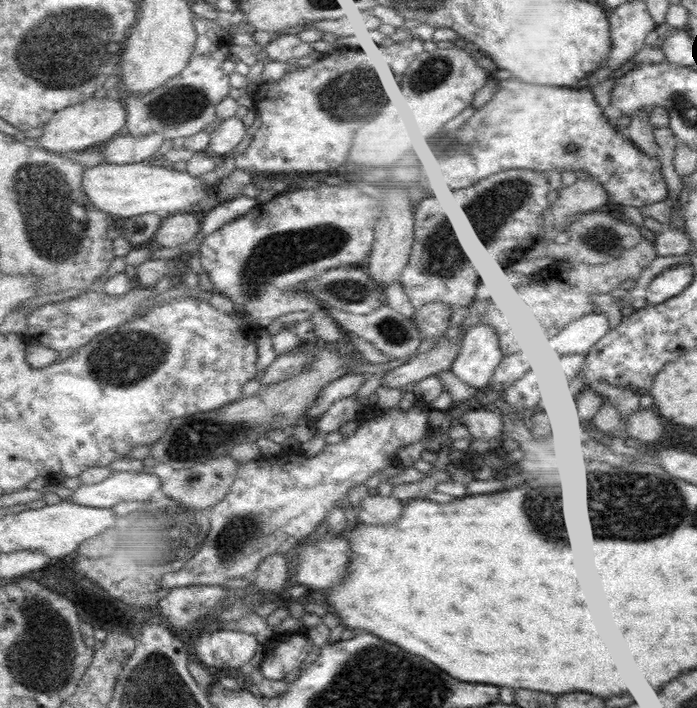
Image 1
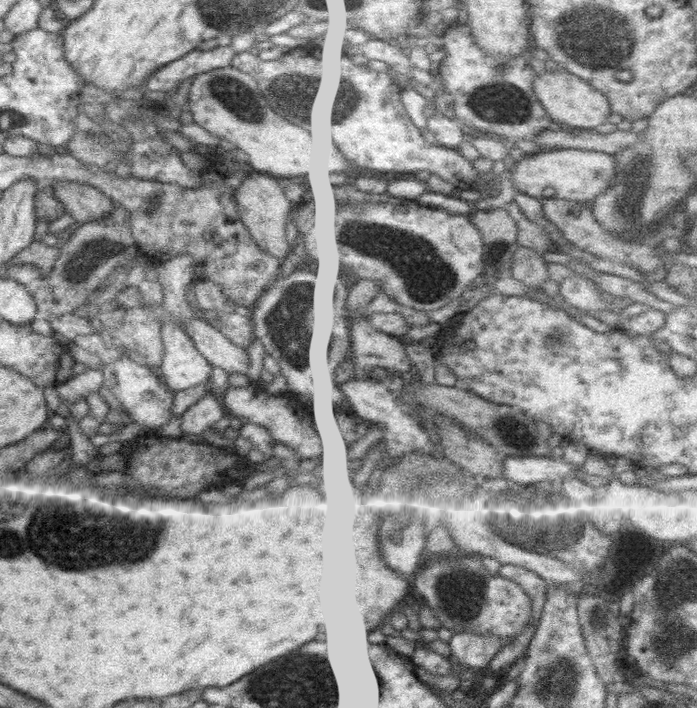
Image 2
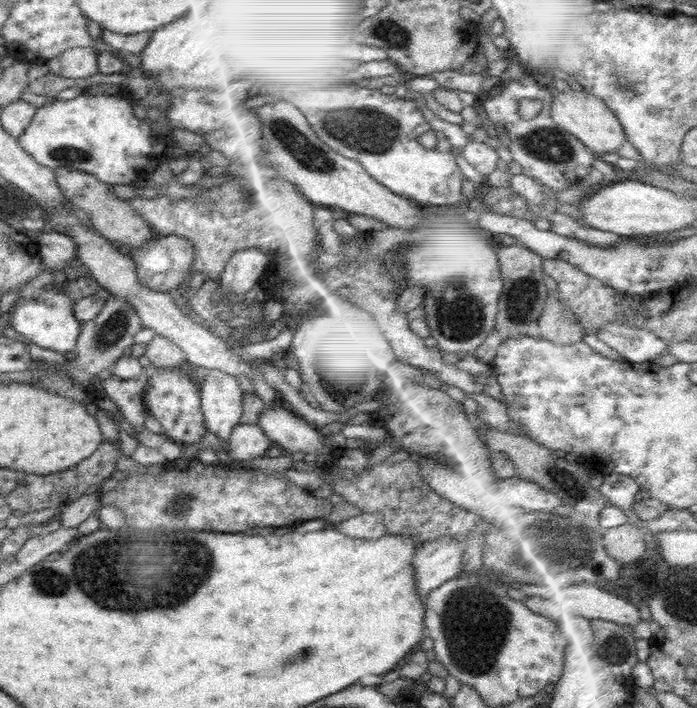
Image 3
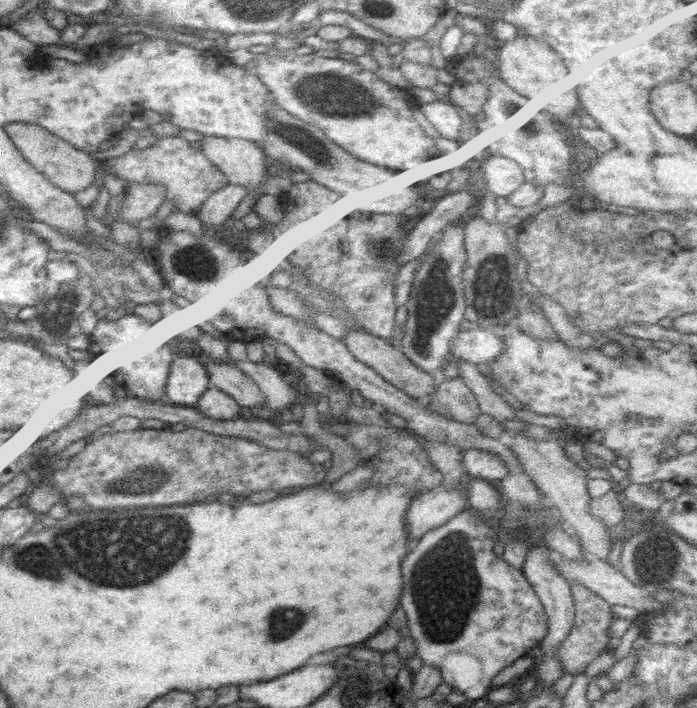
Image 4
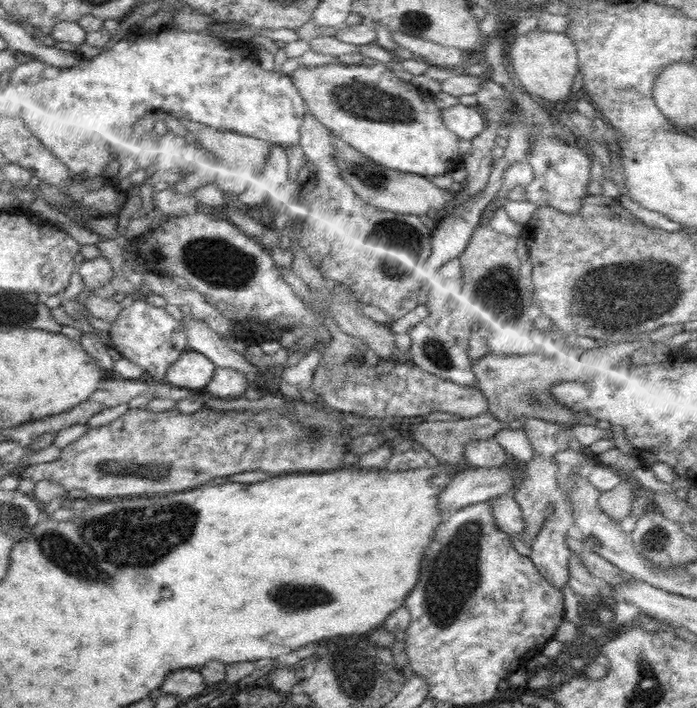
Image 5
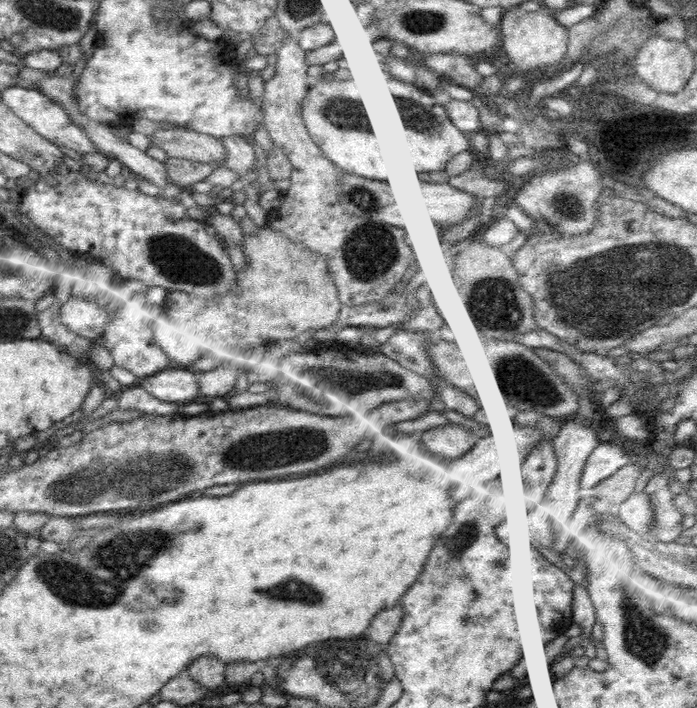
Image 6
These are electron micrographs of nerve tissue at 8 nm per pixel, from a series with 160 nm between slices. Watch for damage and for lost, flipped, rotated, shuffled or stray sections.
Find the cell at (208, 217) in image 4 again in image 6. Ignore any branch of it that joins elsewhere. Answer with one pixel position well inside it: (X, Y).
(240, 157)

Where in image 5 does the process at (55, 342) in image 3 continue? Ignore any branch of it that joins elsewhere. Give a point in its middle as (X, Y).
(10, 254)

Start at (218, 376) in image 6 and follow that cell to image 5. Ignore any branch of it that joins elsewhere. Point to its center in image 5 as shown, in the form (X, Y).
(225, 384)

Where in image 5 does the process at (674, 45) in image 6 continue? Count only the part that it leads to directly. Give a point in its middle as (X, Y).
(679, 92)

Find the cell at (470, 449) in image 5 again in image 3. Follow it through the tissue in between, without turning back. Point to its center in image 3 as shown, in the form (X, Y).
(513, 491)

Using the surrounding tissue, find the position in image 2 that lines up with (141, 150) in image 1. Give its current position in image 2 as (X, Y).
(526, 136)

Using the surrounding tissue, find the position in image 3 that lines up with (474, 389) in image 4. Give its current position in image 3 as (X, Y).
(501, 416)

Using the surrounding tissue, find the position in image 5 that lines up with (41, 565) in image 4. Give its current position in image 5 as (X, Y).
(46, 548)

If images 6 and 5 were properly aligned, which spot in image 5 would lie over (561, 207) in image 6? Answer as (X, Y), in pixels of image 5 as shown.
(564, 215)

